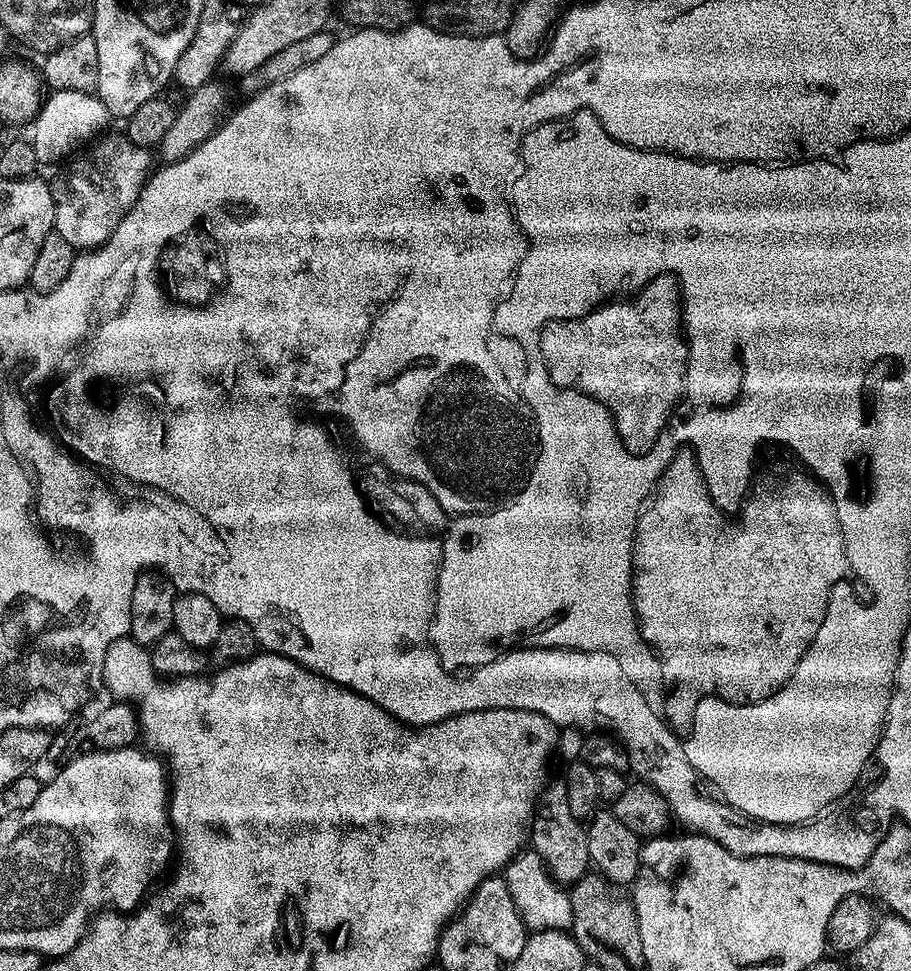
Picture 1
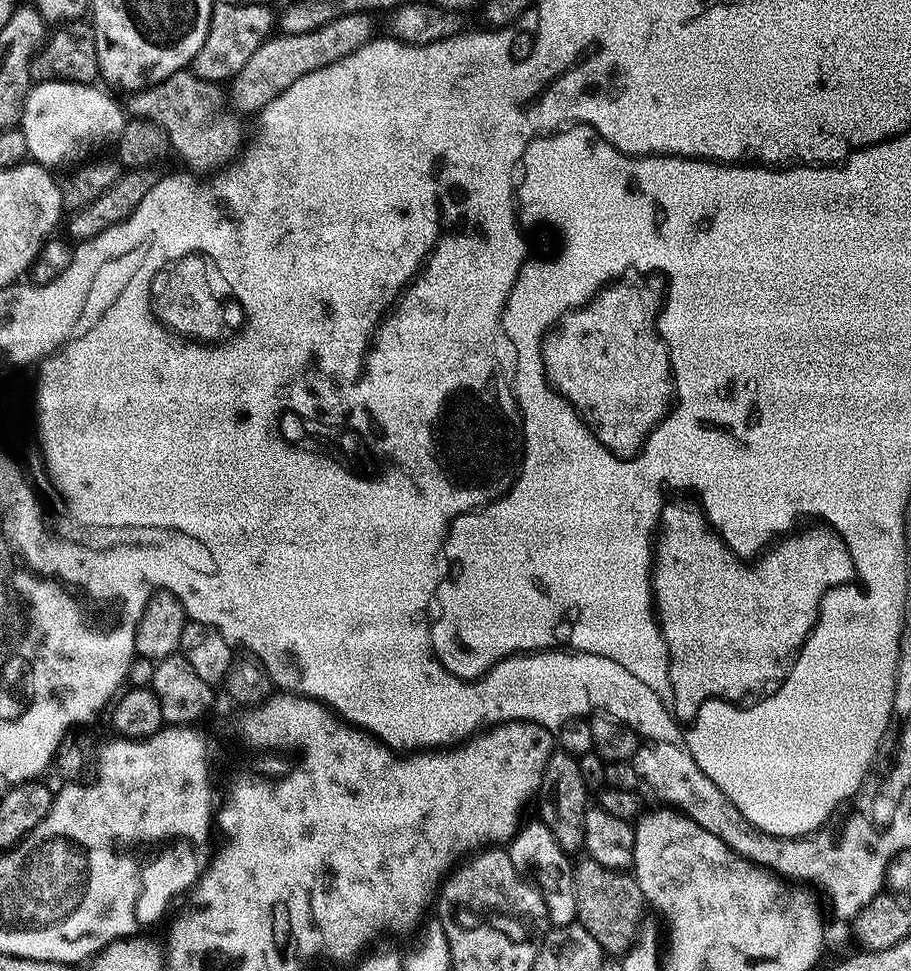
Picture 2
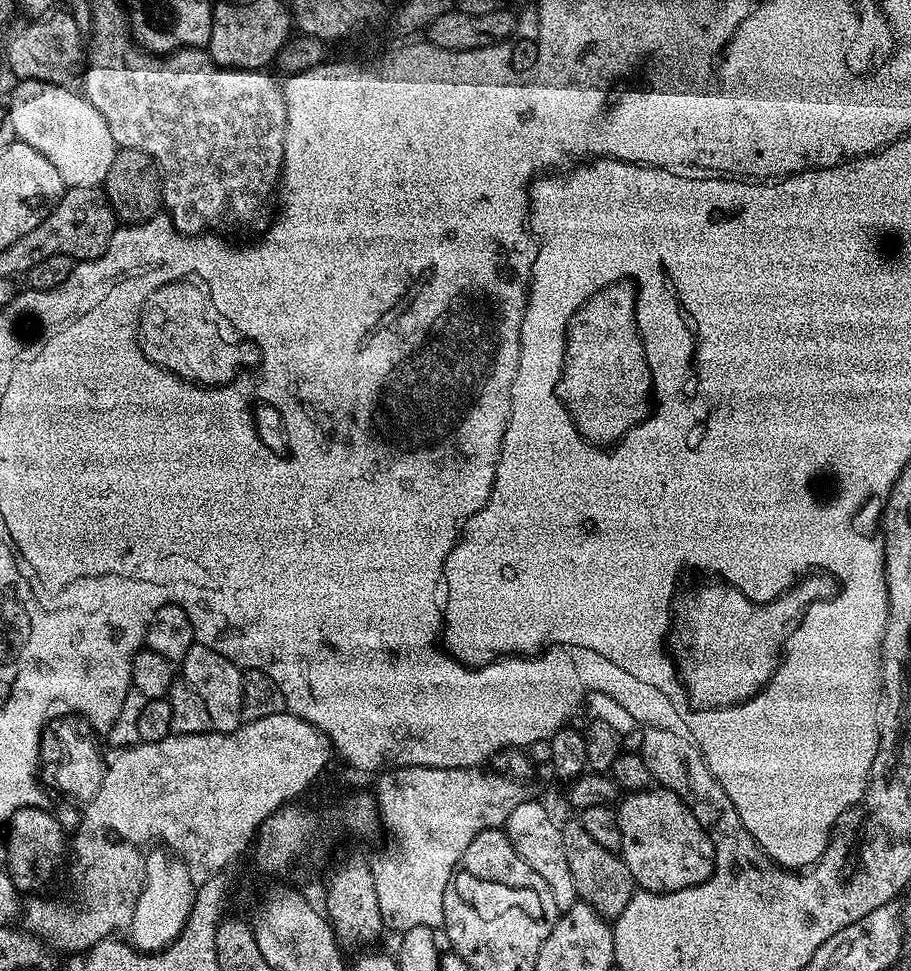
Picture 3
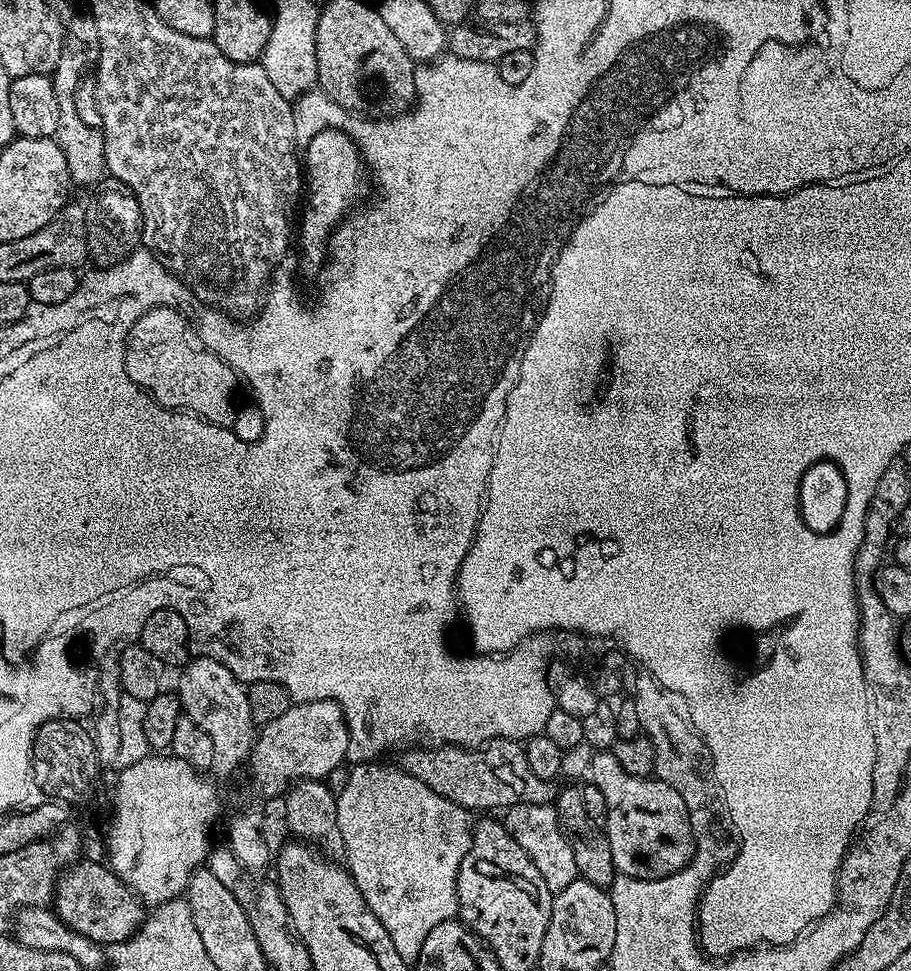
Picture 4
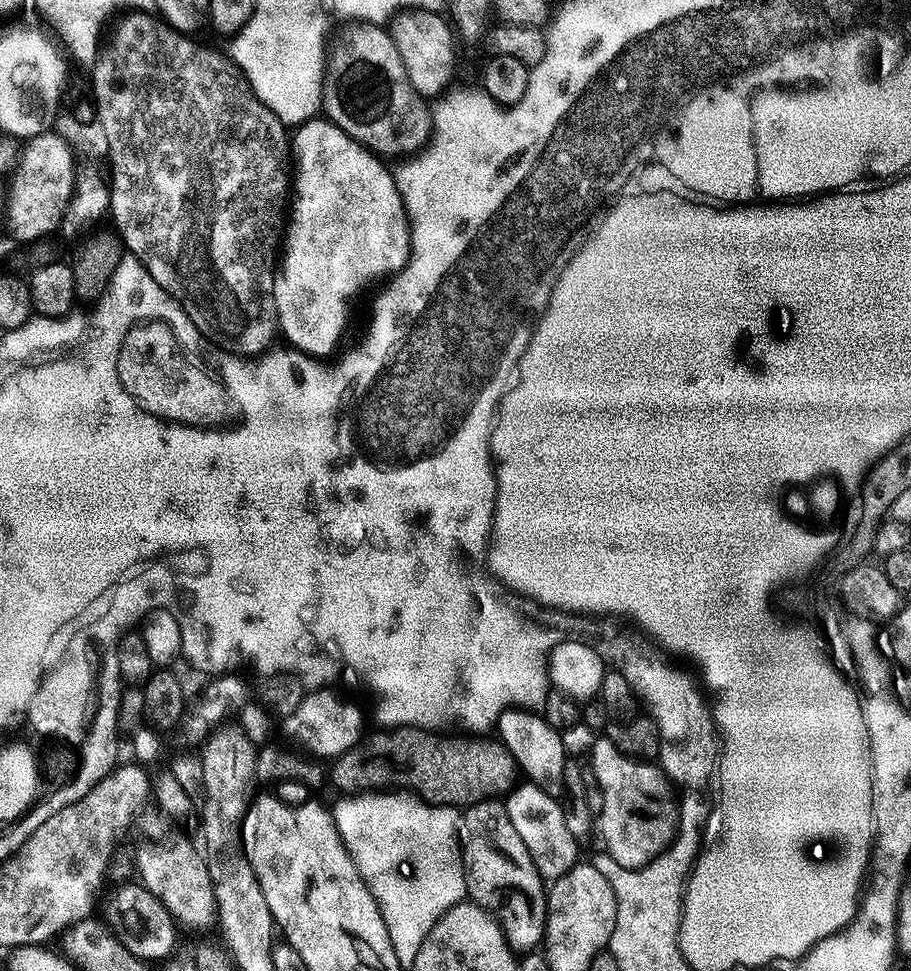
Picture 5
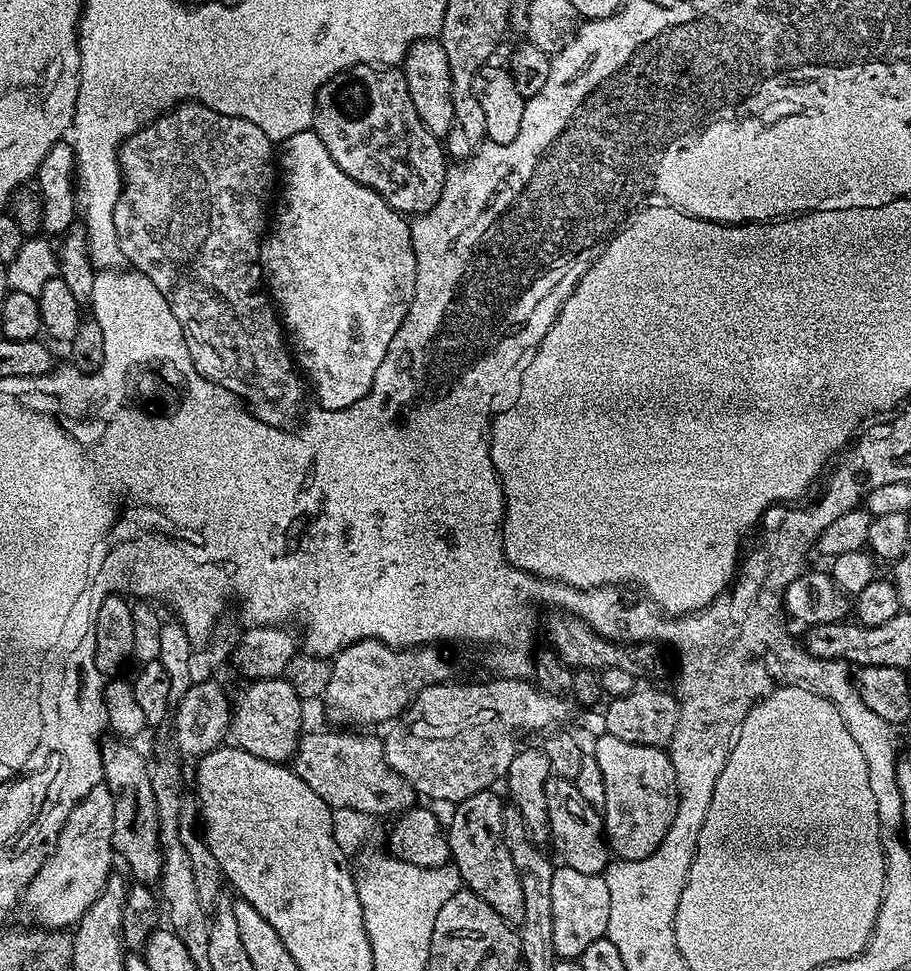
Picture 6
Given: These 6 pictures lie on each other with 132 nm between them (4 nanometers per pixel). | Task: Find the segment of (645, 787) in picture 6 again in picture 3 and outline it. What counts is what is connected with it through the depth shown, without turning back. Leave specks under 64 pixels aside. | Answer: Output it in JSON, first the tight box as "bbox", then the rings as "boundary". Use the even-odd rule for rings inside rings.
{"bbox":[616,786,716,894],"boundary":[[[649,786],[642,792],[627,793],[619,801],[616,817],[620,823],[619,855],[624,857],[633,881],[643,891],[659,894],[689,888],[695,884],[701,884],[716,869],[714,846],[702,830],[698,818],[694,818],[694,814],[681,802],[680,797],[669,792],[667,788]]]}

